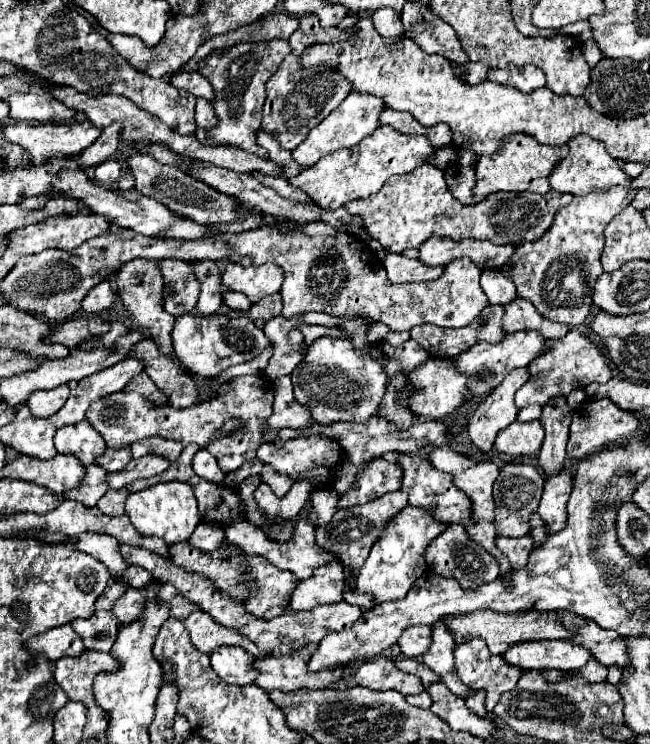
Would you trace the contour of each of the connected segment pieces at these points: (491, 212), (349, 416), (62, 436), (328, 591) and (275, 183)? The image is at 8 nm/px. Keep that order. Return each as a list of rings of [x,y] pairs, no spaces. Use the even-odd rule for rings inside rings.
[[[421,164],[403,176],[391,176],[375,196],[347,202],[345,208],[365,220],[367,232],[375,240],[379,240],[383,248],[401,254],[407,248],[419,248],[421,242],[429,240],[431,236],[451,240],[477,238],[513,246],[523,242],[535,242],[551,228],[555,214],[563,206],[567,206],[571,198],[571,194],[561,194],[555,190],[545,196],[535,192],[497,192],[475,206],[463,206],[449,192],[441,170],[431,164]]]
[[[317,338],[303,362],[291,372],[295,386],[295,400],[307,406],[319,424],[329,422],[367,422],[373,416],[379,416],[379,406],[383,402],[387,372],[379,360],[369,352],[355,350],[349,340],[337,338]]]
[[[83,420],[75,426],[63,426],[55,434],[55,448],[59,454],[73,454],[83,466],[87,466],[95,460],[95,456],[103,454],[107,446],[101,434],[87,420]]]
[[[329,562],[313,572],[311,578],[299,580],[291,596],[291,610],[311,610],[319,604],[343,600],[345,572],[341,562]]]
[[[255,174],[255,178],[259,178],[265,186],[277,190],[283,198],[289,198],[295,202],[311,202],[311,198],[307,198],[307,194],[303,194],[303,190],[295,190],[287,178],[271,178],[271,176],[263,176],[263,174]]]

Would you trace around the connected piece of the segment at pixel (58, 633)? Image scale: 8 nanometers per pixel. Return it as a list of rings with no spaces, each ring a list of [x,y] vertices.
[[[69,624],[47,630],[45,634],[33,636],[25,646],[31,654],[45,654],[53,662],[65,656],[79,656],[87,652],[87,648],[83,646],[83,640],[79,638],[79,634],[75,634],[75,630]]]

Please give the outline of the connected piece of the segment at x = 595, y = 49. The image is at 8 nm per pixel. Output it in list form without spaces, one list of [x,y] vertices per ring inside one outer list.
[[[593,38],[583,44],[583,54],[585,54],[585,60],[589,66],[595,66],[601,60],[601,50],[599,50],[599,46],[595,46]]]

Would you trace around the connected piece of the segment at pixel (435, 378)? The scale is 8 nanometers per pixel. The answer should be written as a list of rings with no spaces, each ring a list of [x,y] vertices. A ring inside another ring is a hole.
[[[427,358],[421,366],[417,366],[410,373],[408,378],[411,388],[415,390],[409,400],[409,408],[417,416],[427,416],[427,418],[439,420],[439,418],[455,414],[457,408],[461,408],[463,404],[467,404],[473,398],[471,388],[467,386],[467,374],[461,374],[455,368],[453,358]]]

